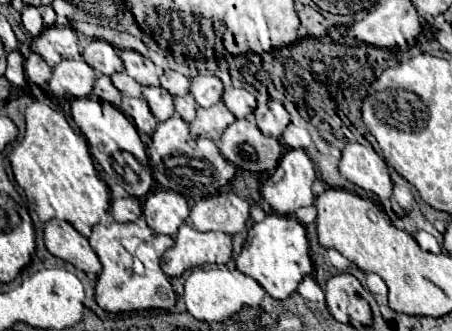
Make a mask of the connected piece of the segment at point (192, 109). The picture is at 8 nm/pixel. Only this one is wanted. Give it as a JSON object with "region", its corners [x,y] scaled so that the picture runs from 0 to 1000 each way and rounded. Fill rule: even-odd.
{"region":[[[407,287],[407,293],[385,293],[385,323],[389,341],[412,366],[425,372],[434,353],[434,305],[425,287]]]}

